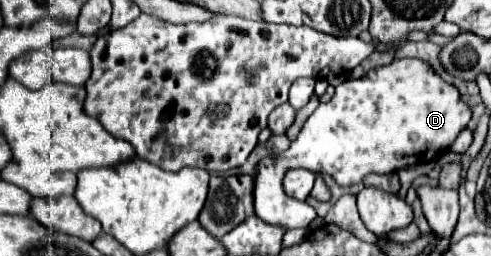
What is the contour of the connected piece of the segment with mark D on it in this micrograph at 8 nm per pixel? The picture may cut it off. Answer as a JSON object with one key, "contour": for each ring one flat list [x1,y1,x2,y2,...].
{"contour":[[418,57,394,59,390,65,372,69,358,79,346,79,336,87,334,97,328,103,320,103,318,109,308,117,300,135,286,153,282,153,280,157,262,159,258,163,256,183,254,183,256,215,264,223,278,225,284,231,300,229,300,227,306,229,312,223,312,219,317,217,317,213,306,201,294,199,284,193,282,177,286,169,290,167,314,169,330,175,342,187,356,185,370,173,390,175,404,167,434,161,436,157,440,157,444,151,450,149,450,145,454,143,458,133,466,129,470,119,472,119,472,109,464,103,460,91,454,85,446,83,436,71,432,71,432,67,424,59]]}

